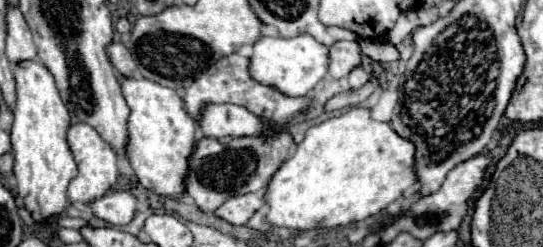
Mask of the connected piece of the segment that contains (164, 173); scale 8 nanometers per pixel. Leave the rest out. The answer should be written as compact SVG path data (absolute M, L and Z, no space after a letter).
M123 78L123 96L131 108L127 158L139 182L159 196L181 196L183 176L187 176L187 156L195 152L195 120L183 110L183 102L173 88L165 88L147 78Z

